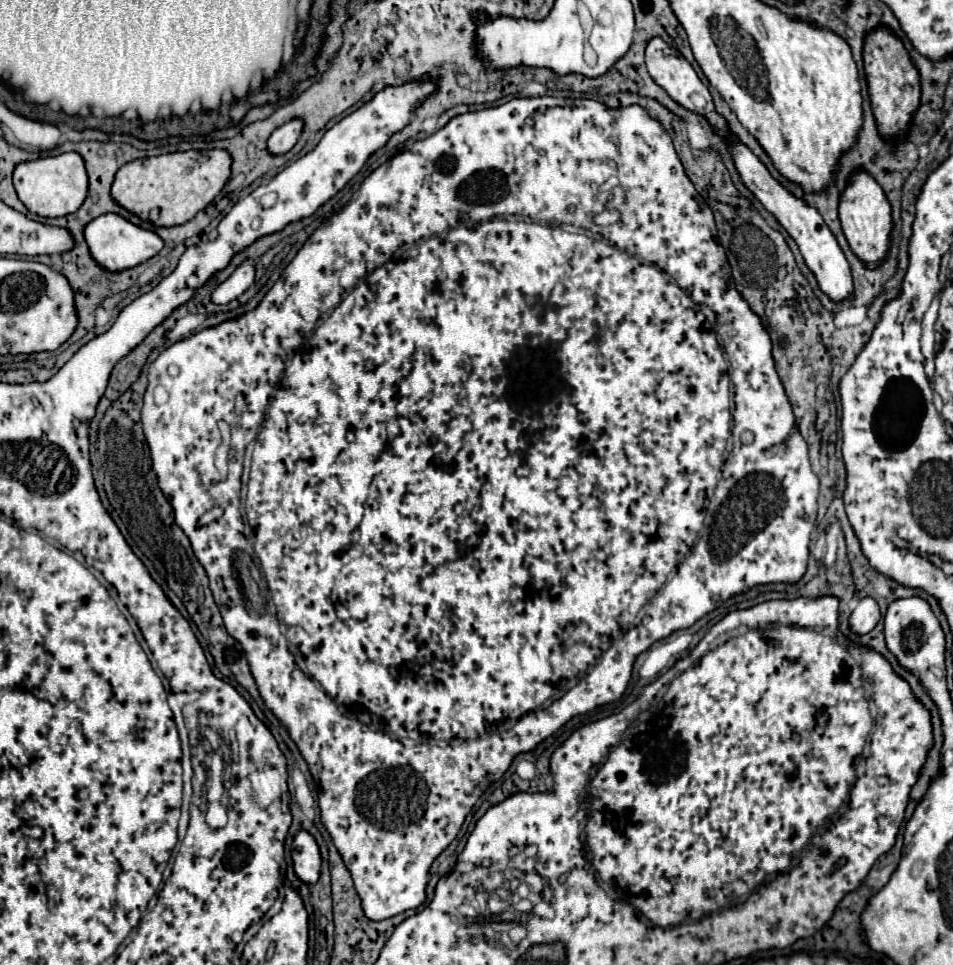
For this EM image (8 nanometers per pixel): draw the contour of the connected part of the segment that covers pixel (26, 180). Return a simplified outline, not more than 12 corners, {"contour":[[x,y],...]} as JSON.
{"contour":[[76,152],[22,162],[14,188],[38,216],[76,212],[88,174]]}

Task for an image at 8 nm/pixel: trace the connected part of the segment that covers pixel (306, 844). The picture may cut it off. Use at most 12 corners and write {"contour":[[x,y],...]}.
{"contour":[[304,830],[294,838],[294,872],[304,884],[318,882],[320,850]]}

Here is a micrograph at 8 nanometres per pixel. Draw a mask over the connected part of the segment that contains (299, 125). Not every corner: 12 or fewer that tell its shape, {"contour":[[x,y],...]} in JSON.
{"contour":[[304,120],[282,124],[272,132],[268,150],[288,152],[298,142]]}

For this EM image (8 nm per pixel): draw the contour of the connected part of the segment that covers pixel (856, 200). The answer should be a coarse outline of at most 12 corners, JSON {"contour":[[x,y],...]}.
{"contour":[[852,176],[840,222],[852,252],[878,268],[892,208],[872,176]]}

